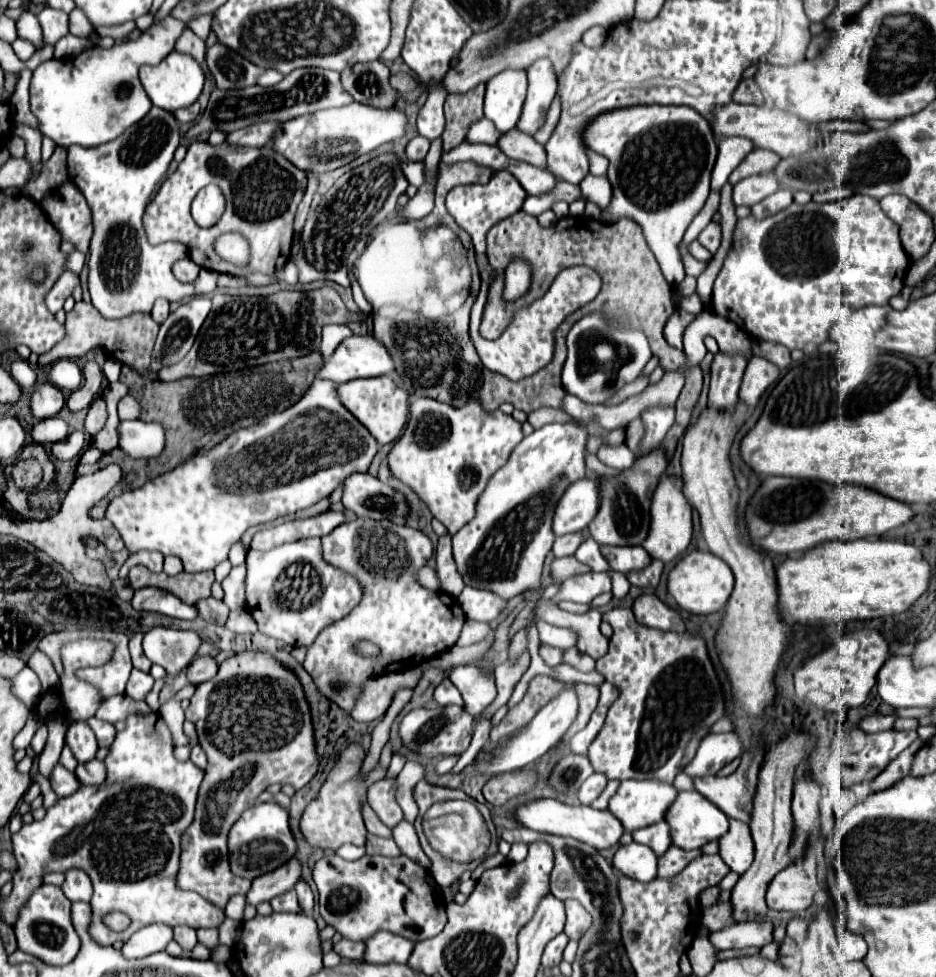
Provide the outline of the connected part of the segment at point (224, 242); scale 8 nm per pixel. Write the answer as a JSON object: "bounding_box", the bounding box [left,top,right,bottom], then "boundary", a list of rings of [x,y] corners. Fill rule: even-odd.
{"bounding_box":[214,232,250,266],"boundary":[[[226,232],[226,234],[218,236],[214,240],[214,250],[222,260],[232,262],[236,266],[246,266],[250,260],[248,240],[238,232]]]}

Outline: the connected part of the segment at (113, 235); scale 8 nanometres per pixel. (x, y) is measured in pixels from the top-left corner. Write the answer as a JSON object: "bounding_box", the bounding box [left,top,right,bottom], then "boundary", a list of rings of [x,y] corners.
{"bounding_box":[67,108,217,318],"boundary":[[[152,108],[140,122],[130,126],[122,136],[108,144],[100,144],[96,148],[70,146],[67,149],[67,171],[70,180],[82,190],[86,202],[94,216],[94,236],[90,242],[90,296],[92,304],[104,318],[124,318],[134,312],[150,312],[158,298],[166,298],[168,302],[180,302],[186,296],[210,294],[217,287],[217,272],[202,268],[196,280],[182,284],[172,274],[172,264],[188,256],[188,248],[180,242],[166,242],[158,246],[150,246],[142,226],[142,214],[146,202],[158,184],[158,180],[166,174],[168,164],[172,162],[174,150],[180,144],[180,126],[172,112]]]}

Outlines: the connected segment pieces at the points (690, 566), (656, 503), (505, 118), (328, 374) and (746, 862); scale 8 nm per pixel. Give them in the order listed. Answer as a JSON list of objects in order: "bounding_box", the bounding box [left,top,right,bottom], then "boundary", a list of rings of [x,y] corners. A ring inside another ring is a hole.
[{"bounding_box":[668,550,734,614],"boundary":[[[694,550],[686,554],[668,574],[668,594],[676,600],[676,604],[690,614],[712,614],[724,608],[734,588],[732,570],[724,560],[714,556],[712,552]]]},{"bounding_box":[642,474,692,562],"boundary":[[[664,474],[660,478],[660,484],[656,486],[652,494],[652,506],[650,506],[650,530],[646,540],[642,542],[642,548],[662,562],[674,560],[678,554],[682,554],[692,538],[692,506],[688,504],[684,492],[682,492],[682,476],[670,476]]]},{"bounding_box":[484,70,526,132],"boundary":[[[504,70],[486,82],[484,116],[492,120],[500,132],[516,126],[526,98],[526,86],[526,72],[520,70]]]},{"bounding_box":[316,336,392,384],"boundary":[[[350,336],[342,340],[330,360],[316,370],[316,378],[342,384],[354,378],[382,376],[392,370],[392,358],[388,350],[384,350],[384,344],[374,336]]]},{"bounding_box":[718,818,754,874],"boundary":[[[730,818],[730,828],[722,838],[718,838],[718,846],[720,846],[718,854],[730,866],[730,870],[744,874],[750,868],[754,860],[754,842],[748,824]]]}]

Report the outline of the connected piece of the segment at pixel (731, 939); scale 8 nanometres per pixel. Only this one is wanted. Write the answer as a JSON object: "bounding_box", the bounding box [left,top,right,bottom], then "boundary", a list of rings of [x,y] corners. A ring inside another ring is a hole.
{"bounding_box":[710,920,772,950],"boundary":[[[752,920],[752,922],[740,922],[734,926],[728,926],[720,932],[710,934],[710,942],[718,950],[726,948],[762,948],[768,942],[772,942],[772,922]]]}

